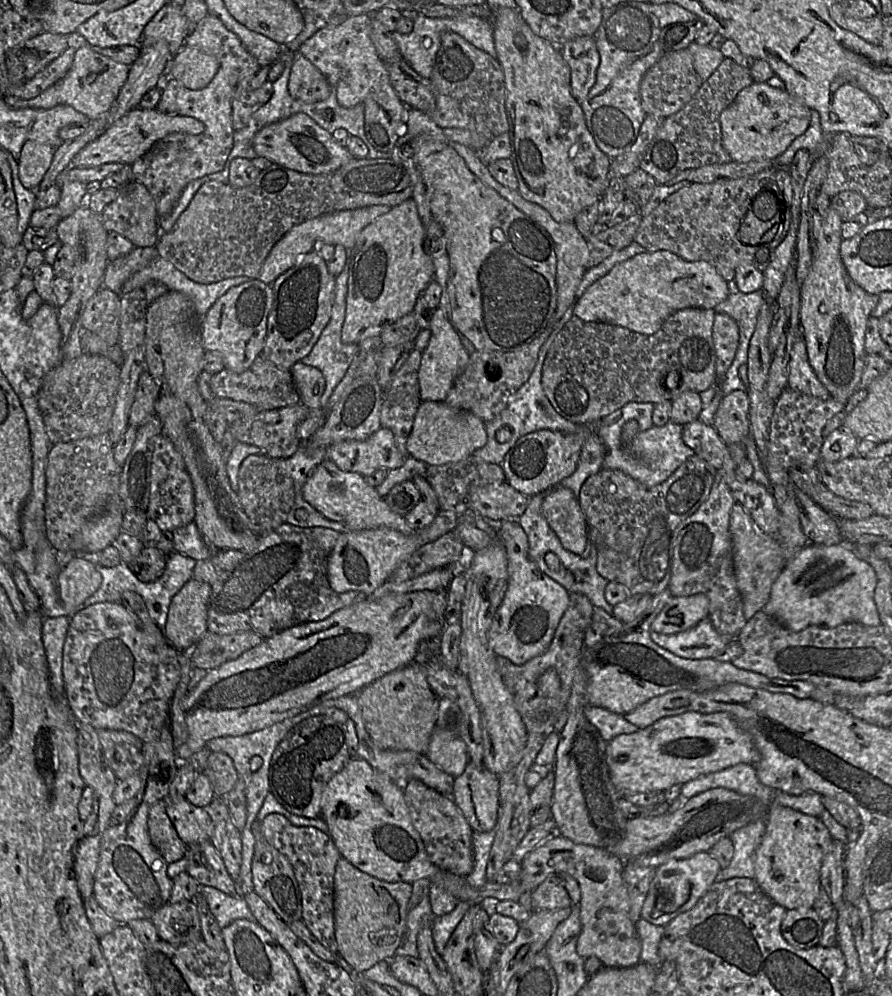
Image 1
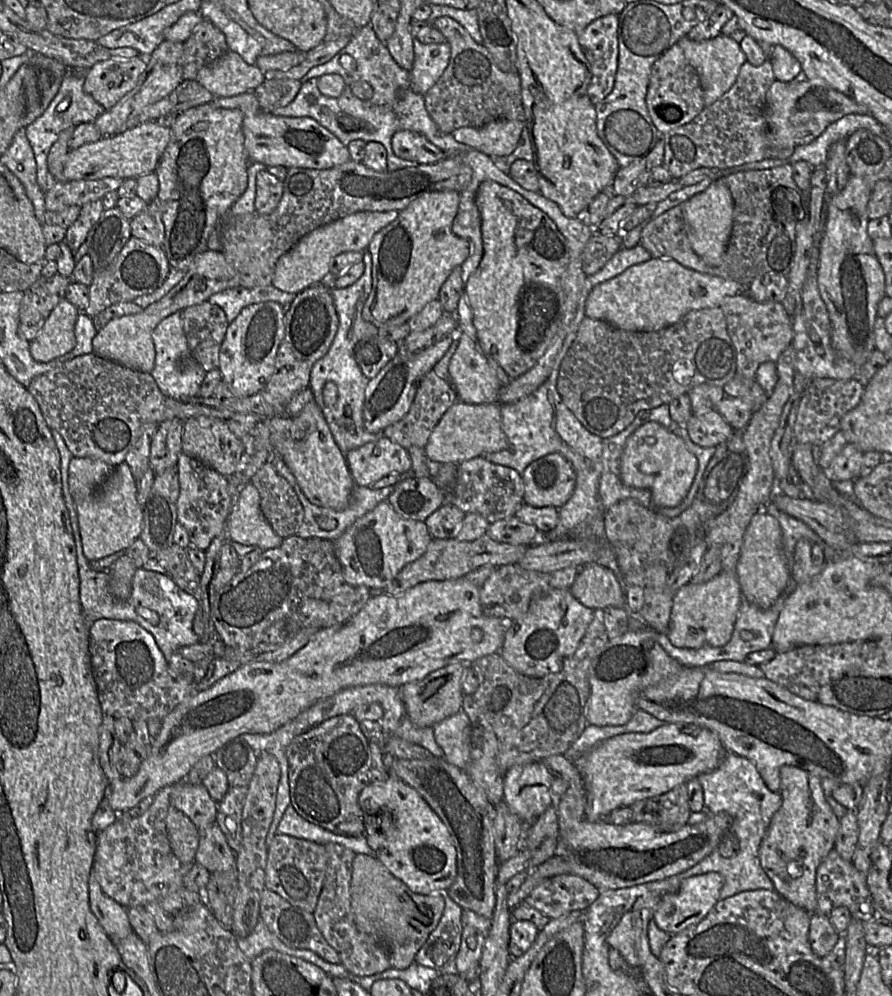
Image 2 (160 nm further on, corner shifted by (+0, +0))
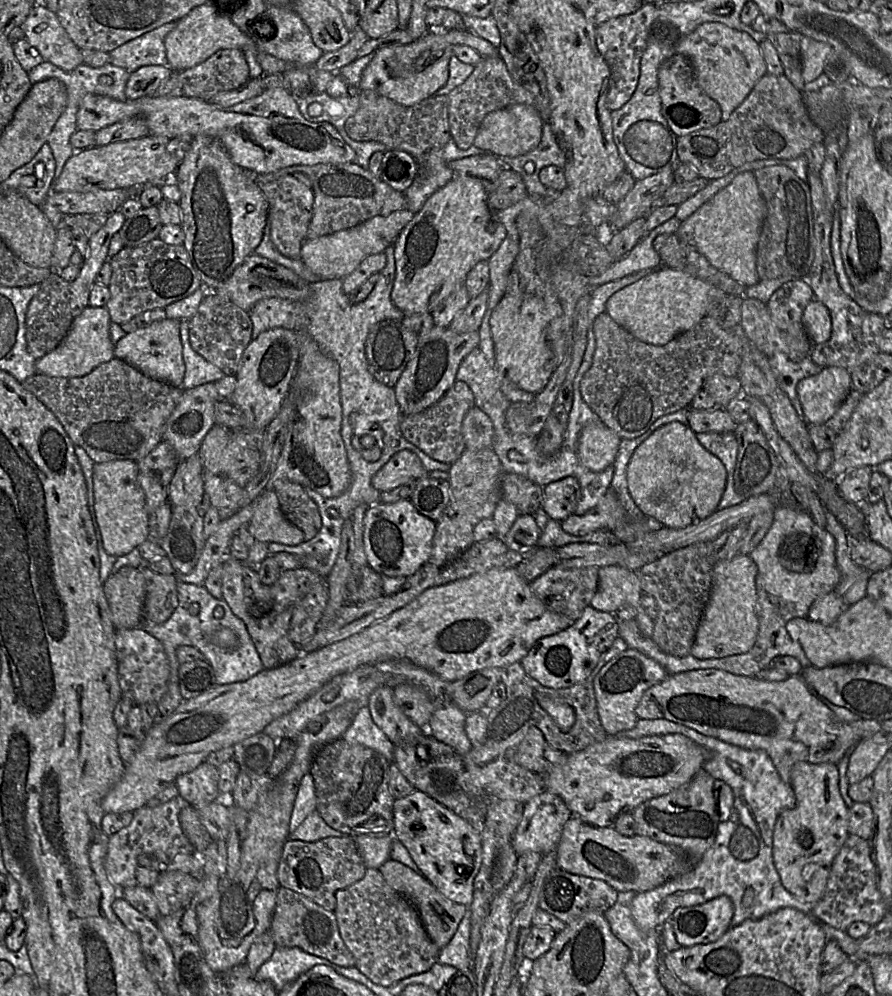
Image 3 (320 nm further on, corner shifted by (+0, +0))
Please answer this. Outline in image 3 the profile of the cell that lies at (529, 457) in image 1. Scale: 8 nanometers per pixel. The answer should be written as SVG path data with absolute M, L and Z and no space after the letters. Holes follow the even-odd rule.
M564 477L542 489L540 508L548 518L562 521L575 513L581 498L581 489L576 478Z

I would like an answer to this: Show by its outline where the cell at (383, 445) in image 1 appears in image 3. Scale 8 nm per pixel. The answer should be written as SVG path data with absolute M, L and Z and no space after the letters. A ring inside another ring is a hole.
M404 449L394 454L372 477L372 485L378 491L392 490L411 479L418 480L427 476L427 470L419 457Z

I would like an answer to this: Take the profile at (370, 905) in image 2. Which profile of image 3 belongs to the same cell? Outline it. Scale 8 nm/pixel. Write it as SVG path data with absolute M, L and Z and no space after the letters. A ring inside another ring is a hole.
M389 859L378 870L388 885L415 907L430 939L440 948L447 945L456 933L467 907L447 899L424 876L398 861Z

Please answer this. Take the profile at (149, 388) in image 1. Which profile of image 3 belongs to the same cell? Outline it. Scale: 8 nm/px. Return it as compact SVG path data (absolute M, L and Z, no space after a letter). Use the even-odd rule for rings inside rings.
M162 440L148 455L137 462L138 483L144 492L147 511L168 503L168 488L178 460L169 443Z

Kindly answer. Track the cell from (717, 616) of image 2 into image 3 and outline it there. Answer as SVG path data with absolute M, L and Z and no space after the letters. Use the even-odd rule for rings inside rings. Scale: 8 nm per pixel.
M735 555L725 561L718 561L714 565L710 597L691 648L691 654L694 657L723 658L744 654L752 649L759 630L759 620L755 613L757 573L757 565L749 555Z

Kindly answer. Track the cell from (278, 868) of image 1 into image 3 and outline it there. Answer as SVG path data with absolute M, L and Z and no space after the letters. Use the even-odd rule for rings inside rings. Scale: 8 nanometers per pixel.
M327 837L315 842L287 840L277 869L281 887L304 895L319 906L333 911L336 907L335 894L361 880L367 871L351 837Z

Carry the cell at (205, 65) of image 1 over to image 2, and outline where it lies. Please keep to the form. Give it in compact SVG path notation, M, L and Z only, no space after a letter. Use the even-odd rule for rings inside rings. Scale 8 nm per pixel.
M228 50L203 66L195 80L215 97L230 97L253 92L266 76L256 65L249 65L239 54Z

